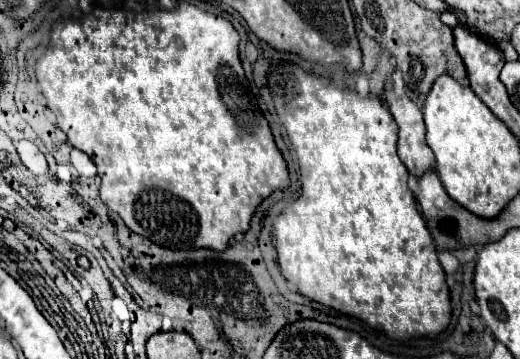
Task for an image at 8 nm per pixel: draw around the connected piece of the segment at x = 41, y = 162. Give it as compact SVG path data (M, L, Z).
M20 141L16 145L18 155L22 159L22 163L34 173L34 175L46 175L48 173L48 163L46 157L42 155L42 151L32 143L32 141Z

